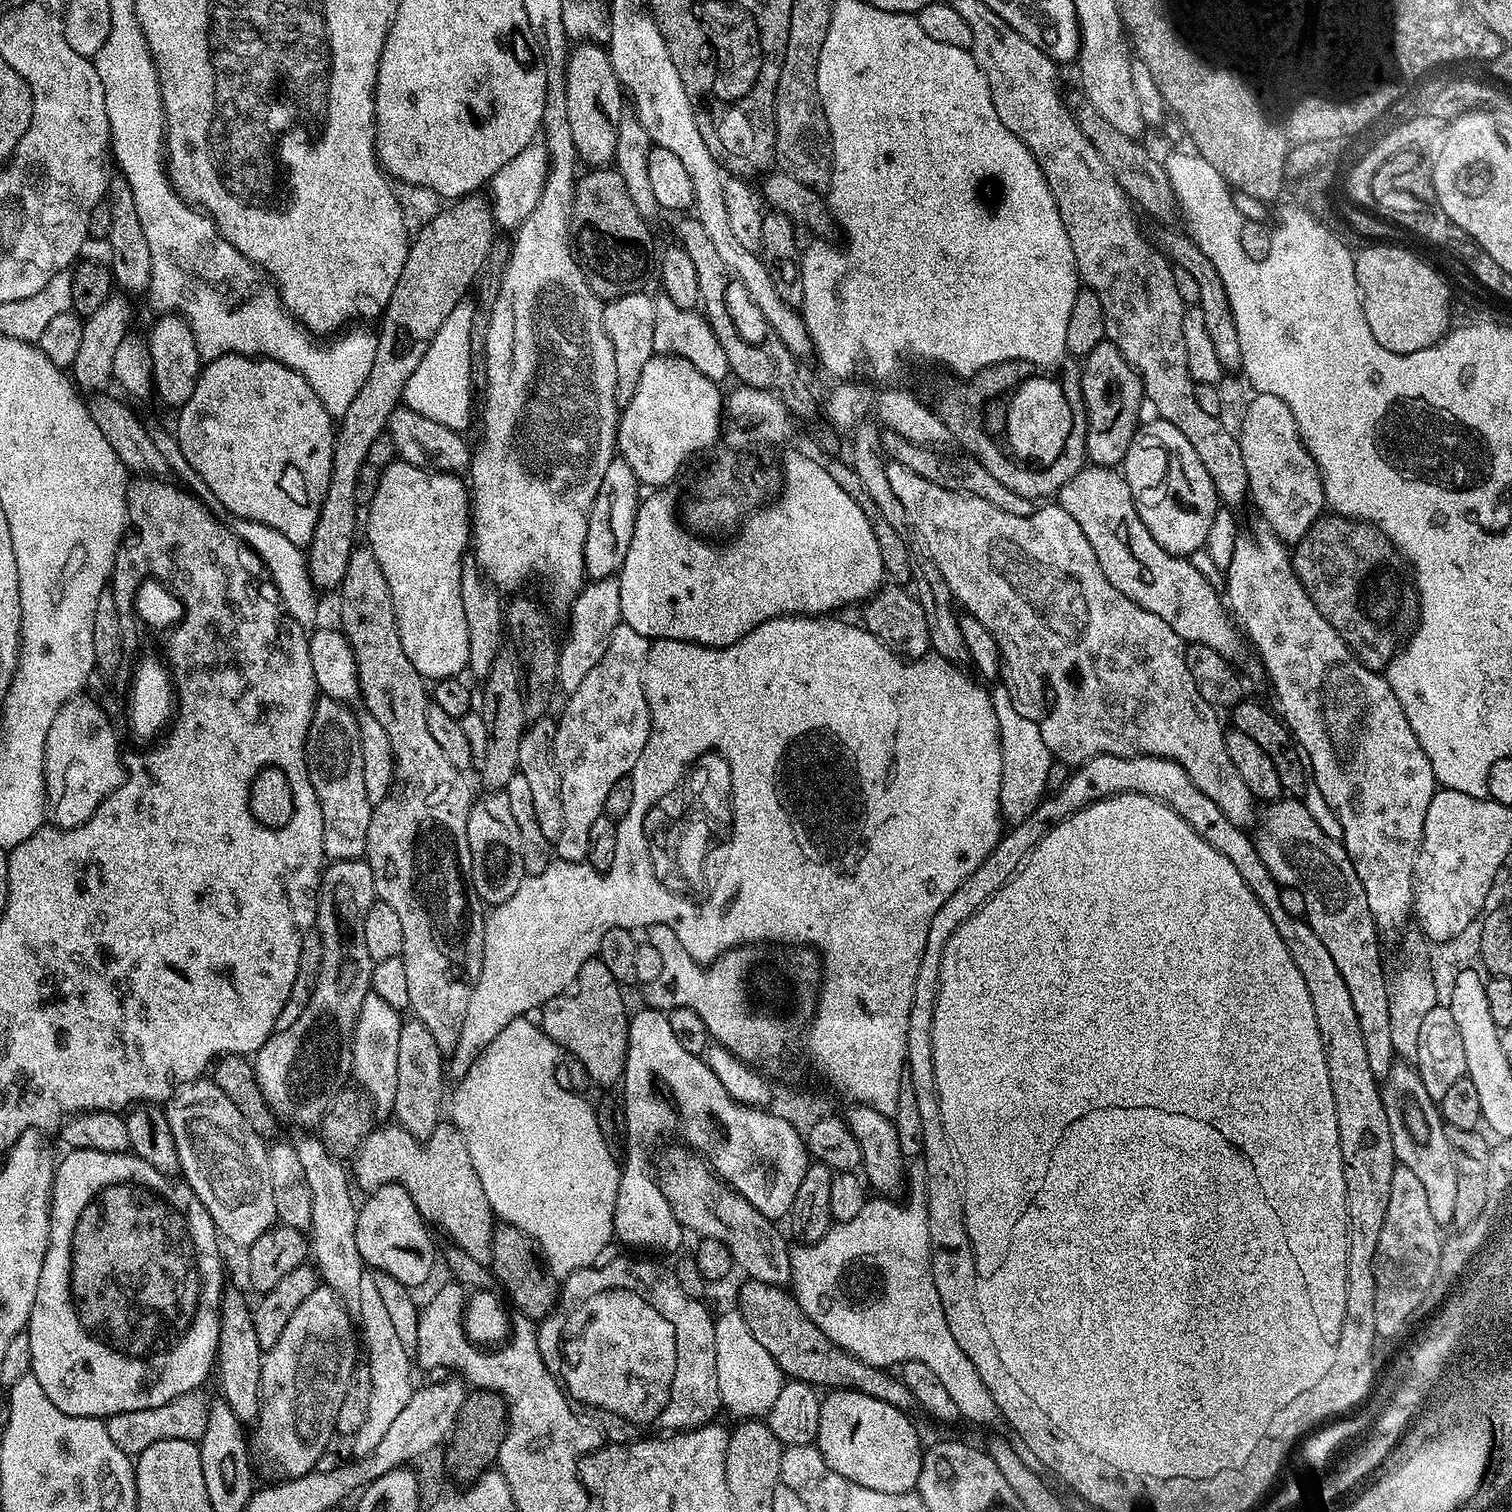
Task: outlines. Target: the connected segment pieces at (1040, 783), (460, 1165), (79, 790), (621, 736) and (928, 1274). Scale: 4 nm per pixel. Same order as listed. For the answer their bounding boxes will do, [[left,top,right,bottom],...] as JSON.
[[990,687,1054,825],[350,1122,494,1265],[44,694,125,828],[552,623,652,864],[791,1188,1001,1424]]

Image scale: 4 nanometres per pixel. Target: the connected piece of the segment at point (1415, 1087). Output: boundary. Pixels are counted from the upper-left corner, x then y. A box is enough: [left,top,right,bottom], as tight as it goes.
[1382,1063,1460,1226]

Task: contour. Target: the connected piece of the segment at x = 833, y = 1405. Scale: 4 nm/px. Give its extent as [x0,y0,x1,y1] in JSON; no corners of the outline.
[814,1388,924,1494]

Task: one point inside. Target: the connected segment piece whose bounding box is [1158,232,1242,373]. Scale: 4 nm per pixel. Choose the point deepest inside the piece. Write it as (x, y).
(1183, 252)

